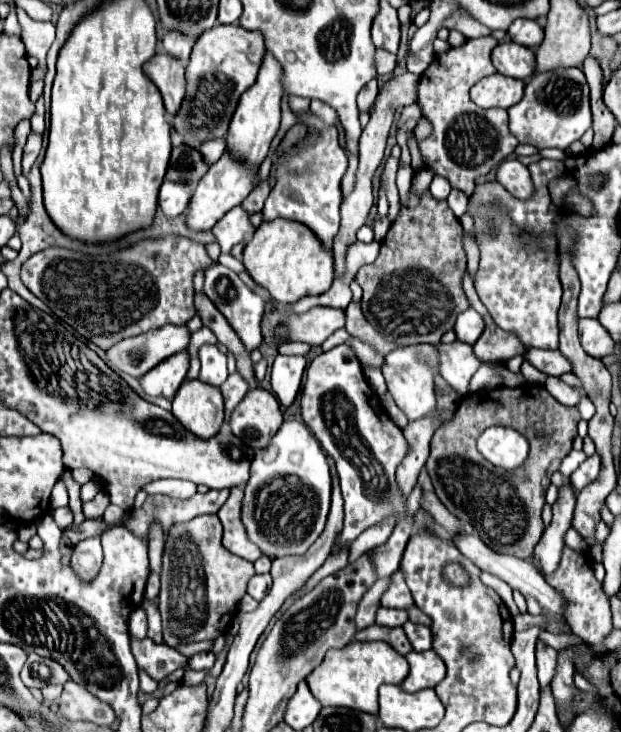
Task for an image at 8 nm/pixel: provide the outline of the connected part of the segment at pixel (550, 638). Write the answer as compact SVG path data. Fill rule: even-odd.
M541 632L541 642L545 642L547 646L551 646L551 648L555 648L555 650L561 650L561 648L565 648L567 646L567 638L565 636L553 636L553 634L549 634L549 632Z

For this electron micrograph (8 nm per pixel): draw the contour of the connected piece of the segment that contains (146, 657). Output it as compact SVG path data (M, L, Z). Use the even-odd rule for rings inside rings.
M145 638L141 642L131 640L131 650L133 650L133 656L135 656L139 668L143 666L143 670L149 672L153 676L153 680L157 680L157 682L167 678L171 672L181 668L181 664L185 662L183 654L179 654L177 650L173 650L165 644L155 644L149 638Z

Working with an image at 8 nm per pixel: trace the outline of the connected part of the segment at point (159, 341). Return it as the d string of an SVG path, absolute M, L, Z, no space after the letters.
M163 326L153 332L145 332L127 340L117 342L113 348L107 350L107 364L113 372L127 372L133 378L141 378L145 372L149 372L153 366L161 364L161 360L169 358L171 354L177 354L185 350L189 344L189 330L187 326Z

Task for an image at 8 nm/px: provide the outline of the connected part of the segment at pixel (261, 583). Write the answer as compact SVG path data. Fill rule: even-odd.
M257 574L249 580L247 594L251 594L255 600L261 600L267 596L269 588L271 588L271 574Z

